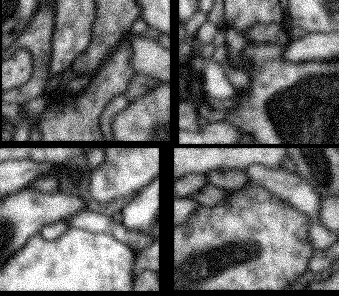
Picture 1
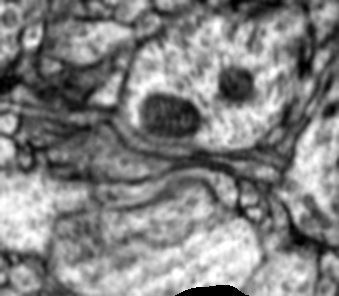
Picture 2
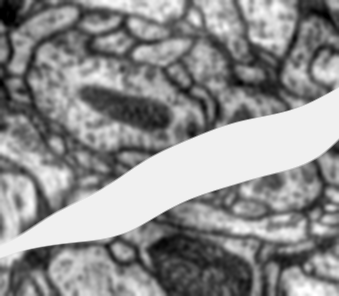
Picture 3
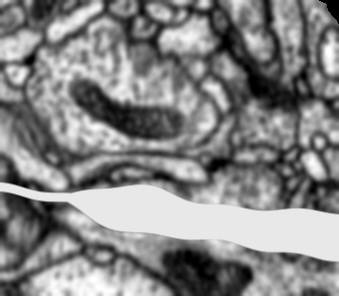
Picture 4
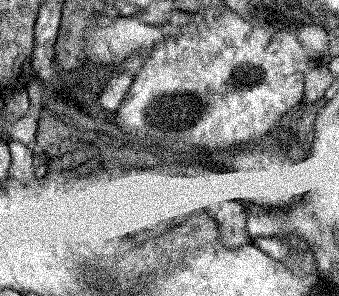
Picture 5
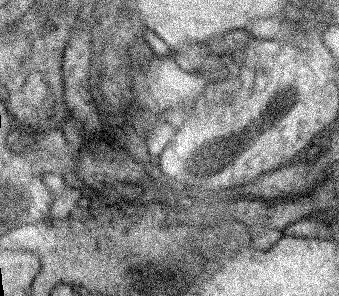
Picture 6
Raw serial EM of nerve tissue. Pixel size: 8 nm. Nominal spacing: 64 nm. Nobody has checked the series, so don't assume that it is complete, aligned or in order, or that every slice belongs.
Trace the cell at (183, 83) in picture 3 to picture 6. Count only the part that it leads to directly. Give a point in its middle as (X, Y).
(176, 119)

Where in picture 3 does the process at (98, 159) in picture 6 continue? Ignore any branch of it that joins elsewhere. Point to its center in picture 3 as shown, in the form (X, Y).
(282, 179)

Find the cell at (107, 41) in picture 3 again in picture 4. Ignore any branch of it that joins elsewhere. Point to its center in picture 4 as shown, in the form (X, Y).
(139, 28)

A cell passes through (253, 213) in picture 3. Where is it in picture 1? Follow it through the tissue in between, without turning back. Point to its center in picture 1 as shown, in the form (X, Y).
(258, 33)

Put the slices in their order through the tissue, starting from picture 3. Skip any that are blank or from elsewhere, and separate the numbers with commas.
3, 1, 4, 6, 5, 2

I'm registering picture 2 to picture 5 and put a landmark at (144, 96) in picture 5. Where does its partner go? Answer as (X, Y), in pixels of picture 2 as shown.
(142, 96)

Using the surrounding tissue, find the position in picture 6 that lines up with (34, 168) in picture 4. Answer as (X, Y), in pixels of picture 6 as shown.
(328, 162)

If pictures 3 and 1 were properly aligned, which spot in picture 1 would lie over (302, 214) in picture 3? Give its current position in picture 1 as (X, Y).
(228, 40)

